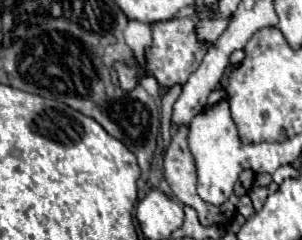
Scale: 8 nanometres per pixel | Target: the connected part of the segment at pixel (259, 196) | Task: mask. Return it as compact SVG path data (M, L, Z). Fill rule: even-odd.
M251 188L251 190L249 190L249 198L253 200L253 208L255 208L255 210L261 210L267 194L269 194L267 188Z

